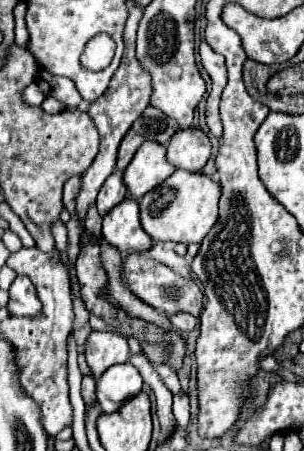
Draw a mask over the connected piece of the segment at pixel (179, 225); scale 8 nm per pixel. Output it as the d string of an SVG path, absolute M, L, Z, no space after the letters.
M177 169L161 185L151 189L141 199L141 227L151 239L175 243L201 243L209 229L217 223L217 201L221 189L203 173L189 173Z

